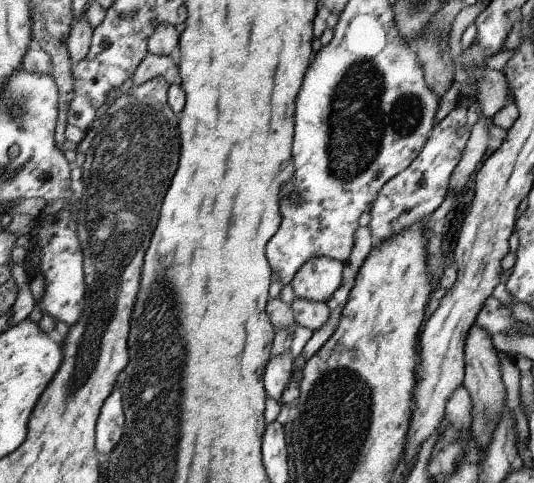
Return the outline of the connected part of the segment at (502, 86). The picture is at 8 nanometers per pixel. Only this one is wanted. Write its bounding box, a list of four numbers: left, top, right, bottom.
[474,66,513,118]

